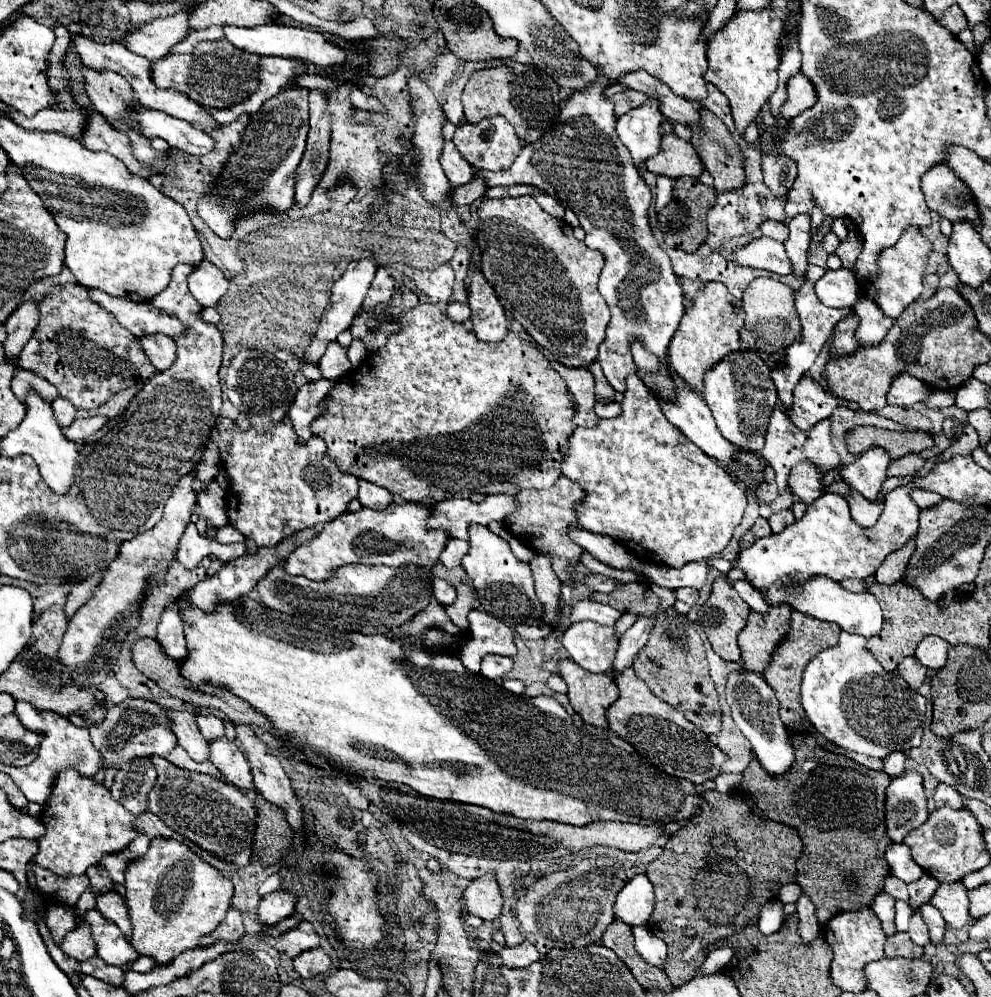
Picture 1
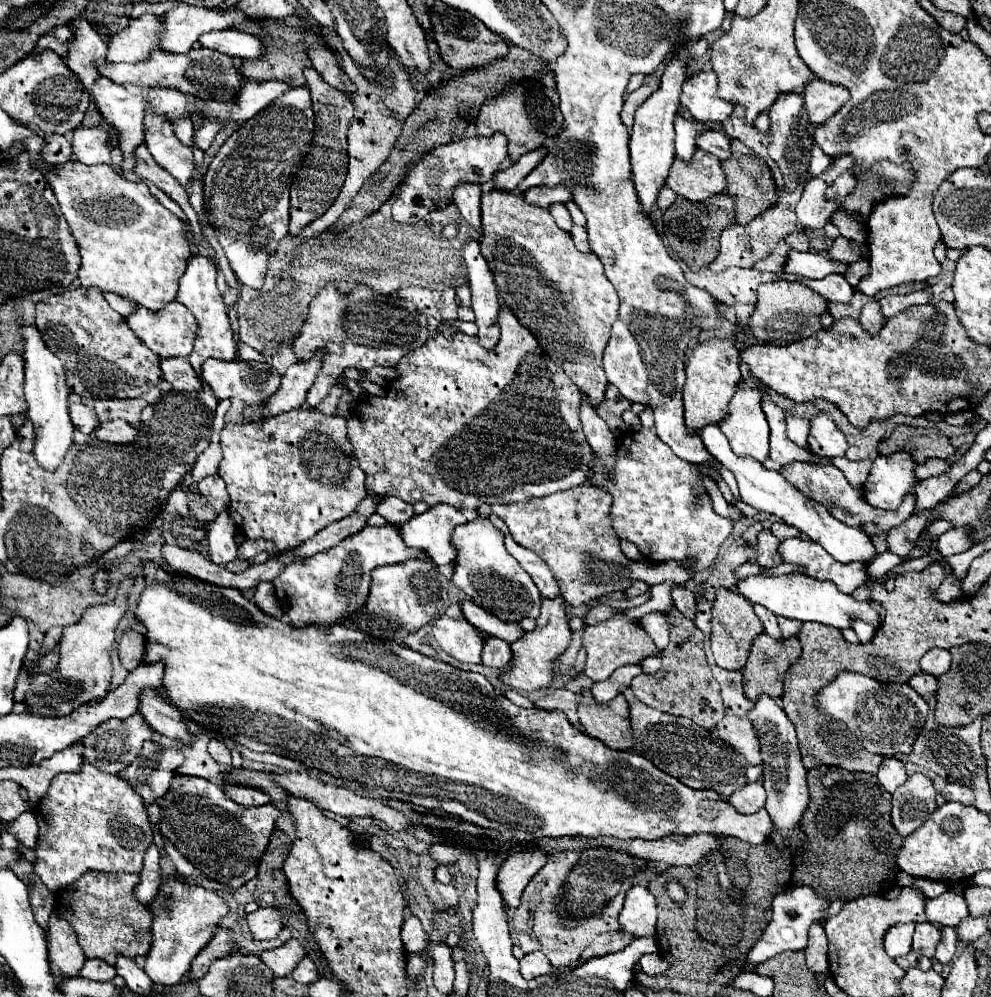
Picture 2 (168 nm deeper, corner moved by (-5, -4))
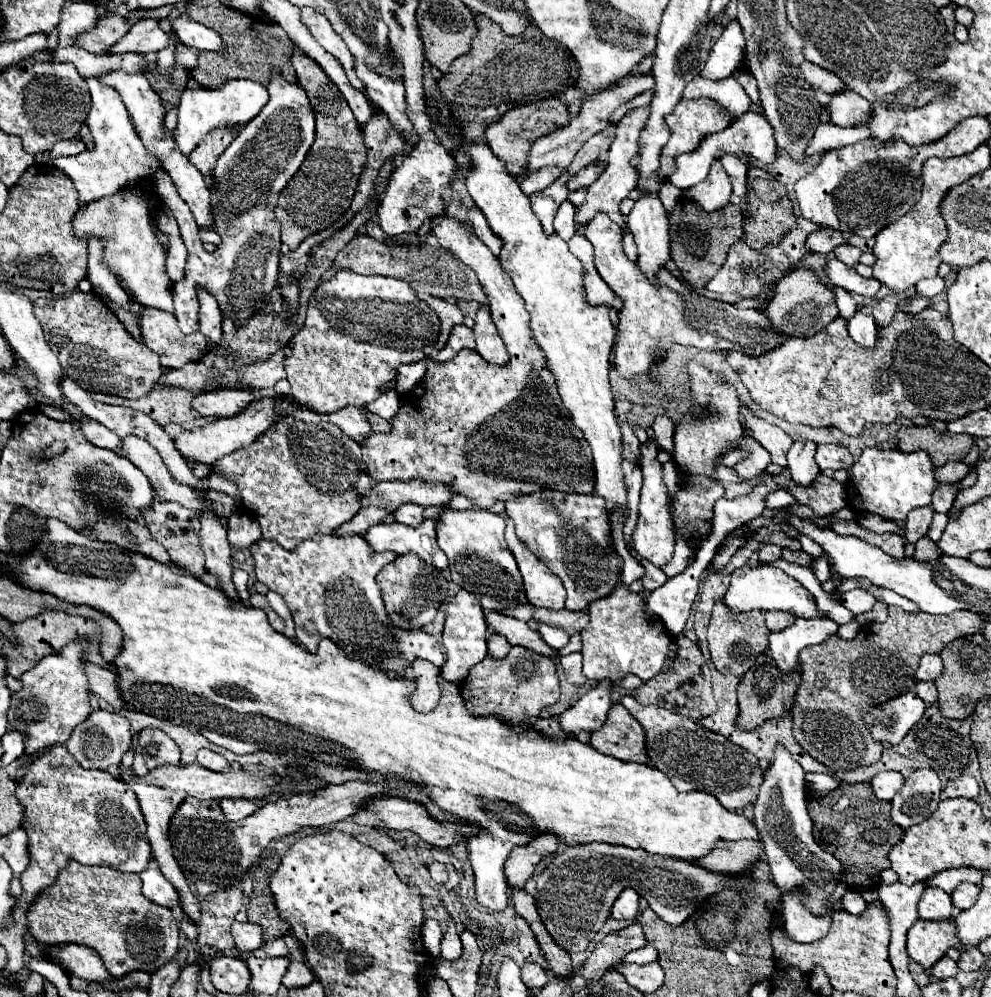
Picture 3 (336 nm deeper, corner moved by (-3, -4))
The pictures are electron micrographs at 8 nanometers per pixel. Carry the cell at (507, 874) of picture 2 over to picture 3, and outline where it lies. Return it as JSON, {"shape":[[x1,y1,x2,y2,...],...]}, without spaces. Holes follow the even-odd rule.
{"shape":[[542,834,534,838,530,844,514,848,504,866,504,874,510,890,524,888,526,880,534,874,536,866,556,850,558,850,558,838,554,834]]}

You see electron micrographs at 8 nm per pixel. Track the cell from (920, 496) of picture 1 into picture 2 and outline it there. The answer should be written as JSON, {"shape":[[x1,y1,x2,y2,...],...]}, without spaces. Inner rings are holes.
{"shape":[[792,462,780,468,780,474,792,484,796,486,802,494,806,494,810,500,820,502,822,506,826,506,826,510,840,522,862,528,868,536,872,536,872,532,884,532,890,530,898,524,902,524,904,520,908,520,908,516,914,512,914,496,908,496,908,500,904,500,904,504,896,510,896,512,880,512,880,508,872,508,864,496,860,496,860,490,852,488,848,484,848,480,844,478,844,474,832,466,832,464,812,464,812,462]]}

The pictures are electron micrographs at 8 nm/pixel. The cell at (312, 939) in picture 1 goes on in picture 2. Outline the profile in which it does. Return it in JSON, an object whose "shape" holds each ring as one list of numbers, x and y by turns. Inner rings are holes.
{"shape":[[292,938,284,946,260,952,258,956,272,970,274,978,282,978,288,976,296,968,296,964,304,958,304,948,296,938]]}

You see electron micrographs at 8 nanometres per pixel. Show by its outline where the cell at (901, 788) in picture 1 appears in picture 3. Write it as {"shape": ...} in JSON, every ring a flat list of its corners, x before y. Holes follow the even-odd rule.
{"shape":[[934,770,912,772,892,798,892,820,904,830,926,820,938,808,940,792,942,786]]}

